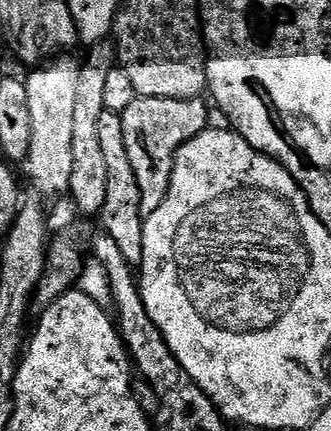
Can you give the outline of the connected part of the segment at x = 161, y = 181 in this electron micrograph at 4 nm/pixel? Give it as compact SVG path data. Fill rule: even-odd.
M143 96L121 109L124 126L124 146L128 146L128 159L132 161L132 171L136 173L136 186L140 186L140 210L143 217L151 216L160 210L160 202L164 202L166 191L170 185L172 166L180 146L196 134L205 132L208 127L210 112L206 109L207 101L177 100L176 98L152 98Z

